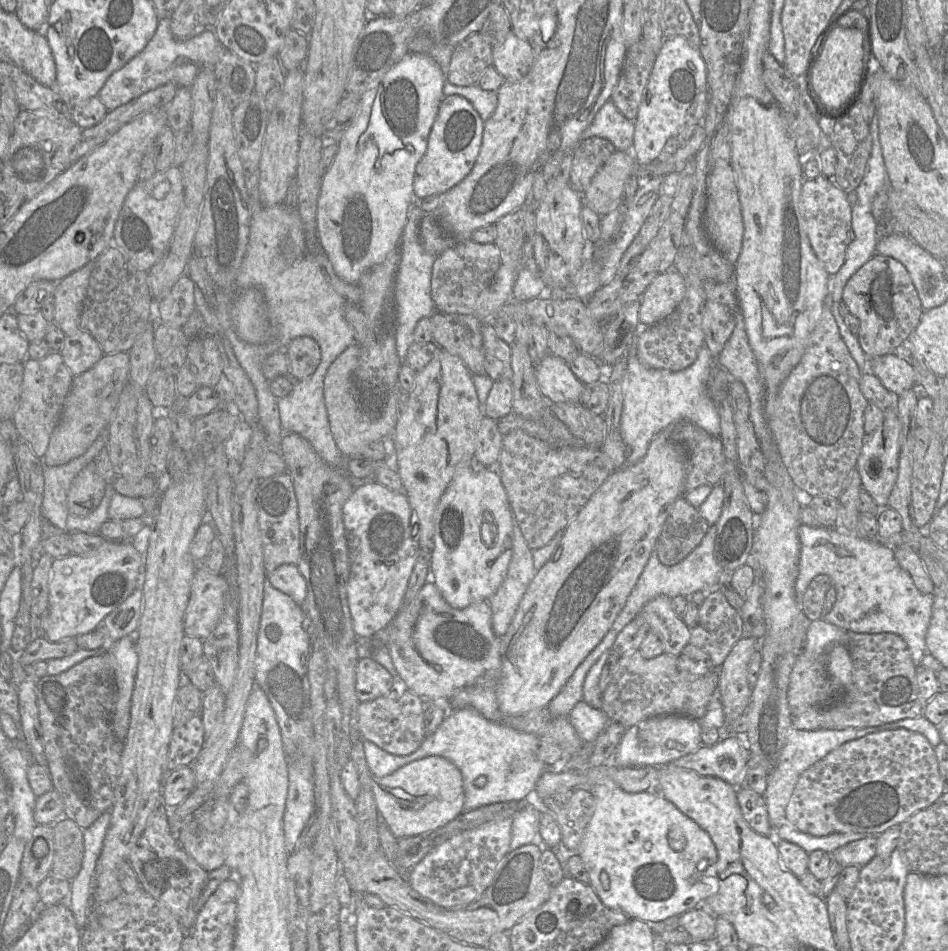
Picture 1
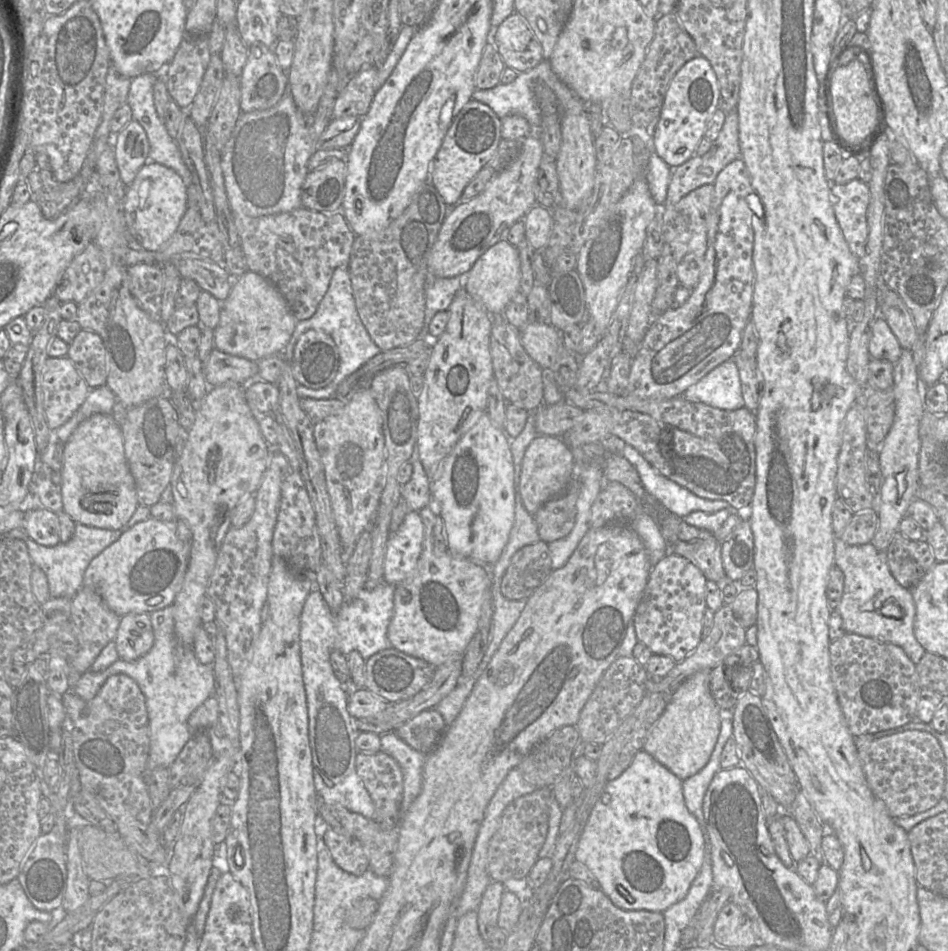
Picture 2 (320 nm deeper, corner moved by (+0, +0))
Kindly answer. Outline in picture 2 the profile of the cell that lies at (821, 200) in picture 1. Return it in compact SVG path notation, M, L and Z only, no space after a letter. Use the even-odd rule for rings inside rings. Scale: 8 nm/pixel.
M853 179L845 184L831 183L830 193L837 223L850 251L860 259L868 238L868 184Z

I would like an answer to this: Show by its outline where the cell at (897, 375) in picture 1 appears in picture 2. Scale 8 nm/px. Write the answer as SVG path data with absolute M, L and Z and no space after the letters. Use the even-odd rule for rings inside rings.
M878 315L872 325L872 335L868 346L871 359L885 359L896 364L902 350L885 319Z

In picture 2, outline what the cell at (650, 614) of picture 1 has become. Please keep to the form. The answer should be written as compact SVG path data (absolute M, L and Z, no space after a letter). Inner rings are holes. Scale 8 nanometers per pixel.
M670 552L661 559L652 567L633 618L638 642L645 644L653 654L669 656L676 663L692 653L703 639L707 581L701 570L684 557Z

